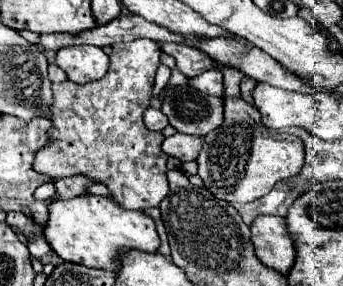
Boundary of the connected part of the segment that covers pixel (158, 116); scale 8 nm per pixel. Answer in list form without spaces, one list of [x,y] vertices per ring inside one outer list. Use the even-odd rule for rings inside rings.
[[[151,106],[145,110],[143,120],[145,120],[145,126],[147,126],[149,130],[159,130],[159,132],[161,132],[161,130],[167,126],[167,116],[163,116],[161,110],[155,110],[155,108],[151,108]]]

